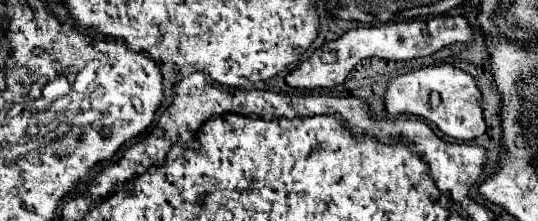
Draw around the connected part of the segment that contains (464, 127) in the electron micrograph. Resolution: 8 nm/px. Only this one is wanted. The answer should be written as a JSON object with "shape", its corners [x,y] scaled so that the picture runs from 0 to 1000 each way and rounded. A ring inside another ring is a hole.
{"shape":[[[835,290],[783,308],[730,353],[716,407],[716,507],[727,525],[742,516],[786,525],[790,543],[805,552],[827,615],[846,633],[879,633],[901,606],[901,543],[894,516],[894,416],[883,380],[883,353]],[[801,416],[816,416],[820,434],[820,471],[809,498],[797,489]]]}

